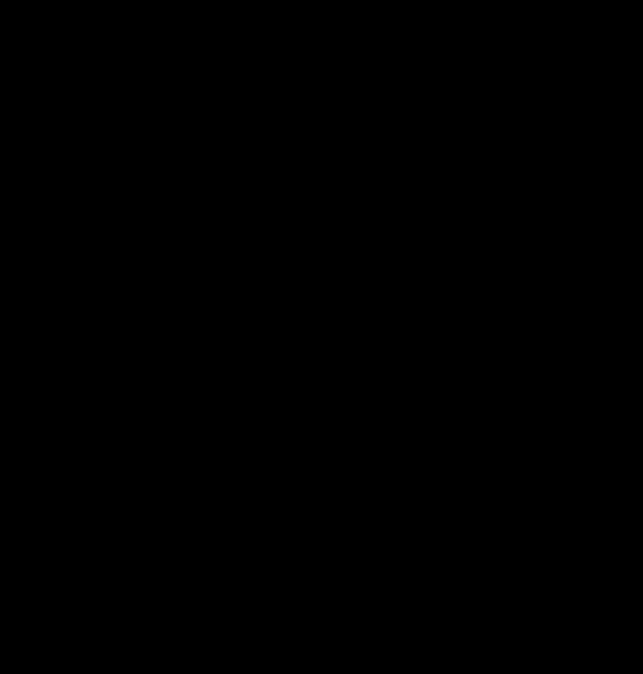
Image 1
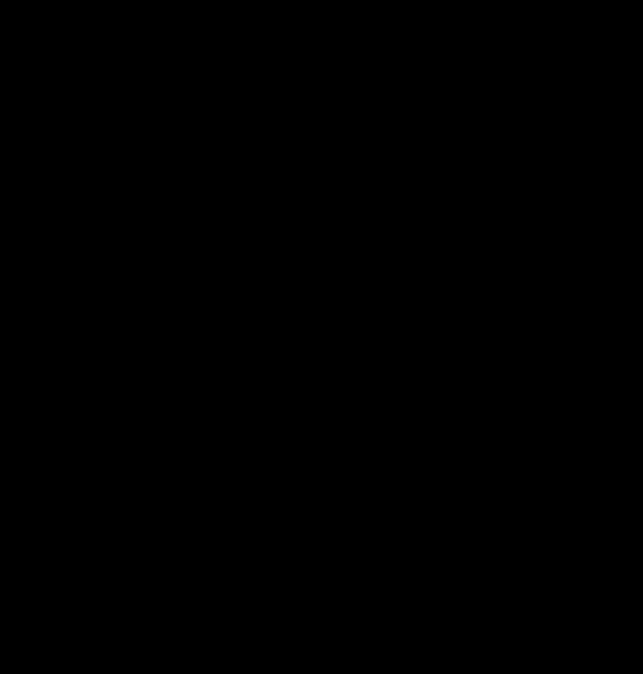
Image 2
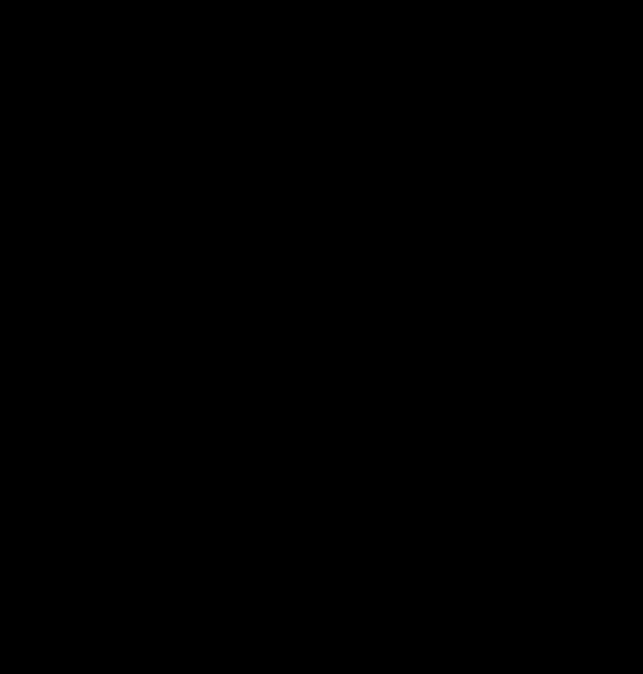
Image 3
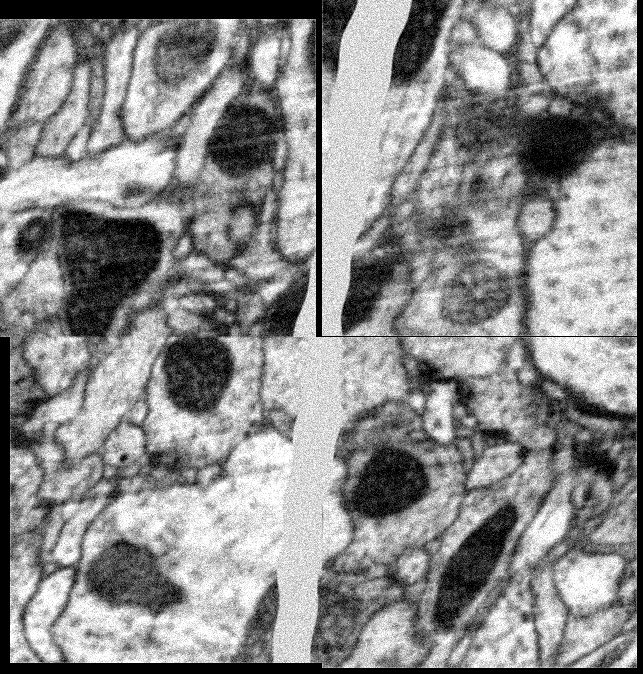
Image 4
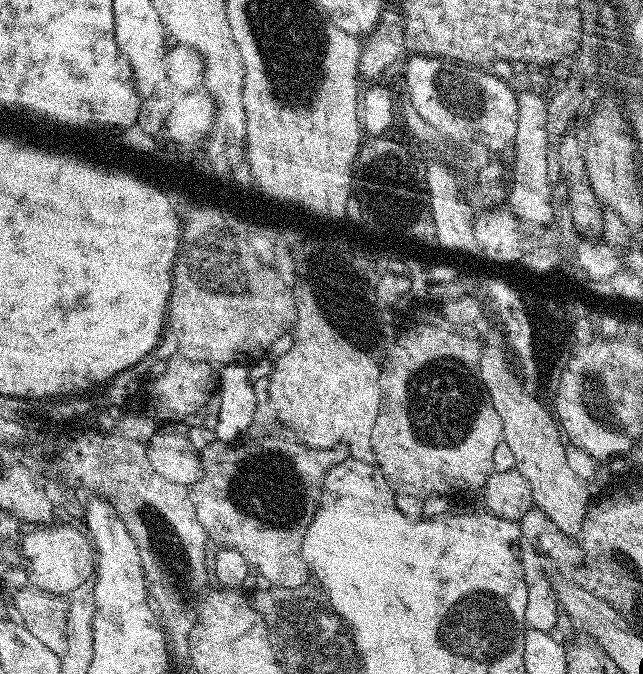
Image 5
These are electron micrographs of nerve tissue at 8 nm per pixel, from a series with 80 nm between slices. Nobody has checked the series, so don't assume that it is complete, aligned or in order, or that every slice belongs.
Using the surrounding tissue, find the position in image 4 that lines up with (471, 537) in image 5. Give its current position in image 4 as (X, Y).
(151, 493)

